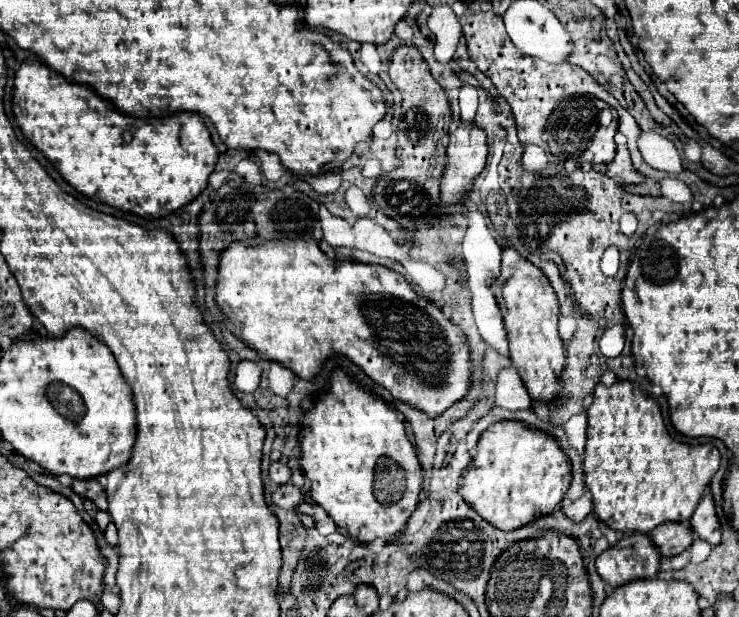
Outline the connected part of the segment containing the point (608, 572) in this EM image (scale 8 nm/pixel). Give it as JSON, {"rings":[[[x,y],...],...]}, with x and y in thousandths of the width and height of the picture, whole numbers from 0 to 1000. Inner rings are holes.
{"rings":[[[853,865],[831,888],[823,888],[806,904],[809,930],[828,950],[844,950],[855,940],[888,937],[893,898],[871,865]]]}

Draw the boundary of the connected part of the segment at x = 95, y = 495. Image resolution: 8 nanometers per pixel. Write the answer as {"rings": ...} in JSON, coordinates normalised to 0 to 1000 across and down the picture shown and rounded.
{"rings":[[[100,778],[100,797],[111,807],[127,810],[127,817],[133,820],[133,827],[146,827],[146,814],[141,804],[141,794],[135,788],[133,778]]]}

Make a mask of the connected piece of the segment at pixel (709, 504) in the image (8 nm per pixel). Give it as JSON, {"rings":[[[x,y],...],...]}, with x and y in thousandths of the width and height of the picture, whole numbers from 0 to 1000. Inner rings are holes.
{"rings":[[[955,797],[942,823],[942,830],[934,840],[934,856],[939,859],[939,869],[947,875],[955,875],[958,882],[969,885],[974,882],[974,846],[966,827],[963,801]]]}

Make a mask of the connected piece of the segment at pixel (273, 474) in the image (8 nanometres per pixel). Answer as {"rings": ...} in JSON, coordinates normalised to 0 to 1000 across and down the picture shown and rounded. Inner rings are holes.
{"rings":[[[368,749],[365,755],[365,778],[373,784],[387,784],[392,778],[392,759],[382,749]]]}

